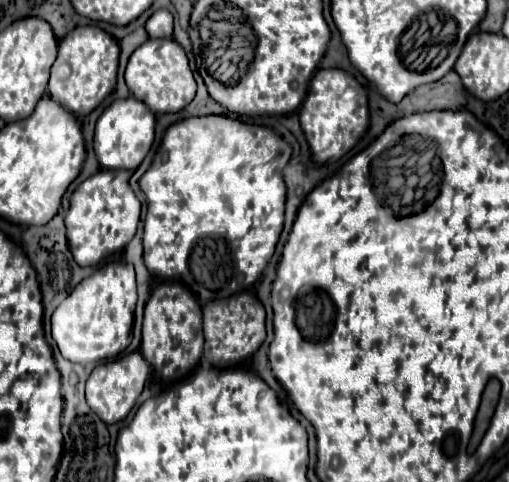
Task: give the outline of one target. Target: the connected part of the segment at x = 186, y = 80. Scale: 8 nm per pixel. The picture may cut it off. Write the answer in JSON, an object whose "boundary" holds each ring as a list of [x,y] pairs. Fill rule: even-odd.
{"boundary":[[[155,38],[141,44],[129,58],[125,70],[125,82],[133,98],[141,100],[155,114],[181,112],[195,98],[195,78],[189,68],[189,60],[183,48],[171,38]]]}

